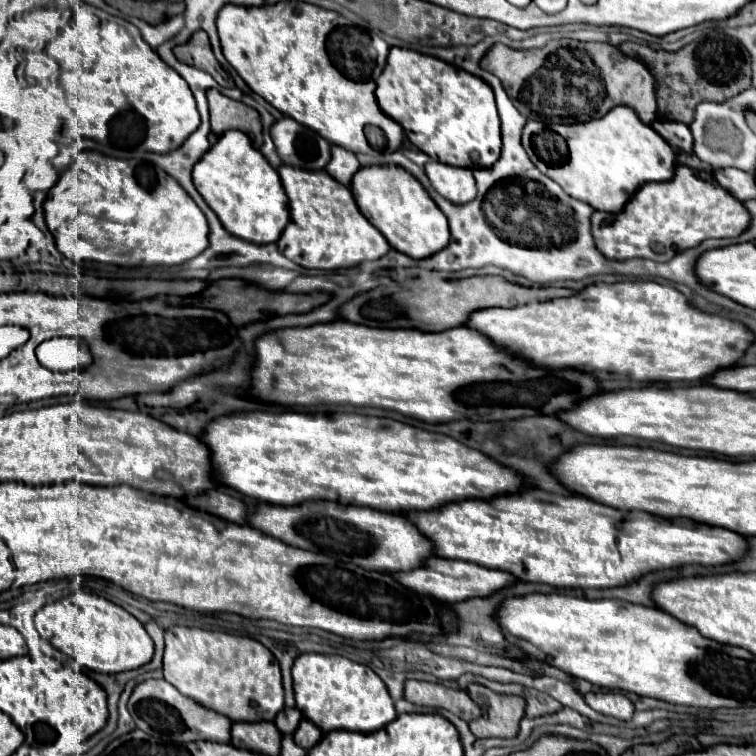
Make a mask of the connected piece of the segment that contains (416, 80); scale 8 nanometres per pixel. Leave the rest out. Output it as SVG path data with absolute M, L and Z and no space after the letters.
M392 47L386 69L376 81L376 99L380 109L402 125L406 137L428 157L440 161L444 165L456 165L464 169L492 167L500 157L500 119L494 103L492 87L464 69L450 65L446 61L438 61L432 55L422 55L418 51Z

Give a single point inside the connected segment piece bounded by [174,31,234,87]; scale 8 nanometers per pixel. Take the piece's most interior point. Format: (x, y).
(197, 52)

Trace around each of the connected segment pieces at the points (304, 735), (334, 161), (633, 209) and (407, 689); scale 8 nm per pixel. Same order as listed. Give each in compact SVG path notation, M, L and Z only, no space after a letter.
M302 719L296 733L294 733L296 745L300 745L304 749L314 747L320 741L320 737L322 737L322 731L316 729L316 725L312 725L312 721L308 721L308 719Z
M332 145L332 159L326 165L326 171L336 181L340 181L344 187L350 187L350 181L358 169L360 169L360 163L352 151L342 149L338 145Z
M678 165L676 173L670 181L660 183L648 183L642 185L634 195L632 201L620 211L620 213L604 213L594 211L592 213L592 237L596 241L596 249L608 259L634 259L644 257L652 261L670 261L674 255L700 245L704 239L710 237L738 237L750 223L748 211L742 207L738 199L734 199L726 189L716 185L714 177L704 171L696 171L686 165Z
M408 679L404 683L404 699L414 703L414 705L452 711L454 715L458 715L466 723L480 717L480 707L468 697L466 691L448 689L448 687L440 685L440 683Z

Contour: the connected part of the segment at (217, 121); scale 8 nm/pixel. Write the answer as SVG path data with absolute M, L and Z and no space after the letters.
M208 89L210 125L214 135L222 135L230 129L240 129L250 137L256 149L262 145L262 125L256 109L222 95L218 89Z

